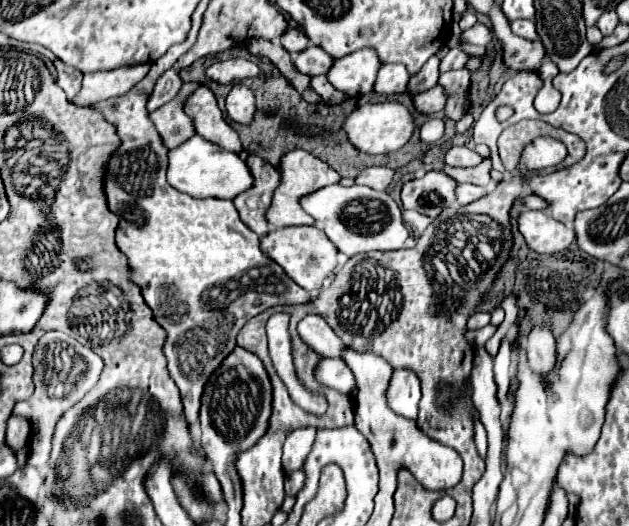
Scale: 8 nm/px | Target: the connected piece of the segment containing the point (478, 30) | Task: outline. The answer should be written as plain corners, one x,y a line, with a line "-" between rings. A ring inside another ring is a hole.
478,22
478,24
474,24
470,30
460,32
458,36
453,34
448,40
447,45
450,49
458,47
458,44
462,44
462,42
468,42
474,44
474,46
488,46
490,40
492,40
490,30
488,30
484,24

